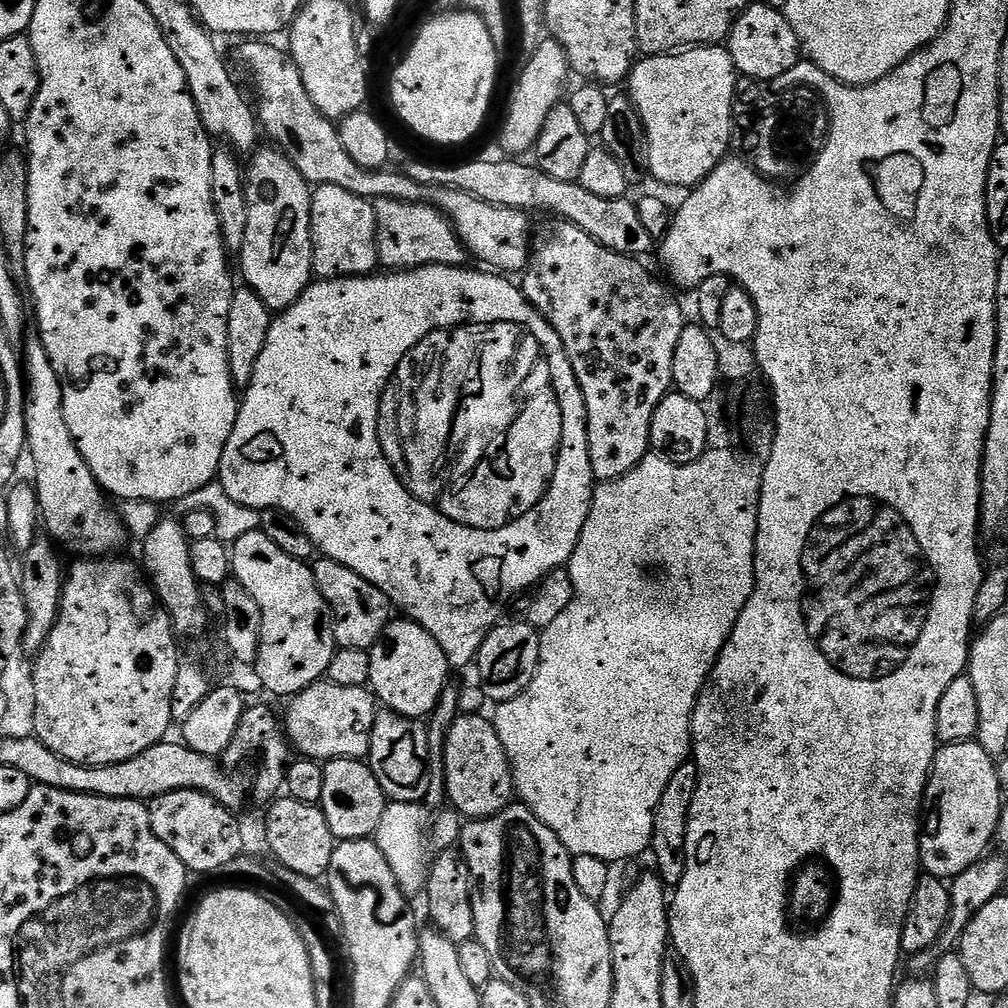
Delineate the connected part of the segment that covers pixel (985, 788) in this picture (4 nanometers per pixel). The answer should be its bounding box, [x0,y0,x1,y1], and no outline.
[920,742,1001,878]

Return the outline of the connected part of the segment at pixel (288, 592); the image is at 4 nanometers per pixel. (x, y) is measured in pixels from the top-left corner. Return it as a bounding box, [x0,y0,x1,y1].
[230,530,334,698]

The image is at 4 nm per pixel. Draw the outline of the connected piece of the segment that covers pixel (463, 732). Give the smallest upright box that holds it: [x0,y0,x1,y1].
[444,714,514,820]

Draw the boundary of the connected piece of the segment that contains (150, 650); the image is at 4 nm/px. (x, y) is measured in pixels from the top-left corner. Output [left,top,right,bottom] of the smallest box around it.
[32,558,182,766]

